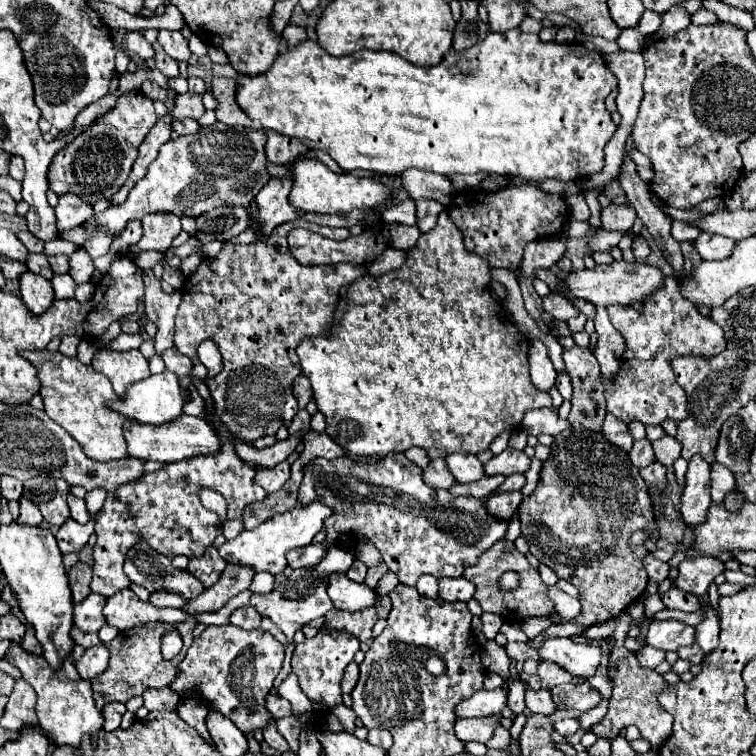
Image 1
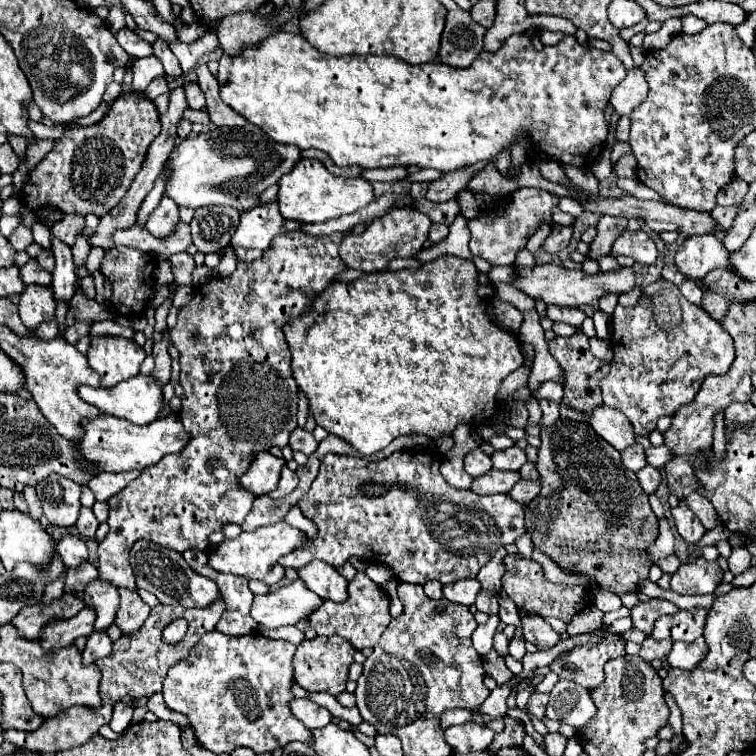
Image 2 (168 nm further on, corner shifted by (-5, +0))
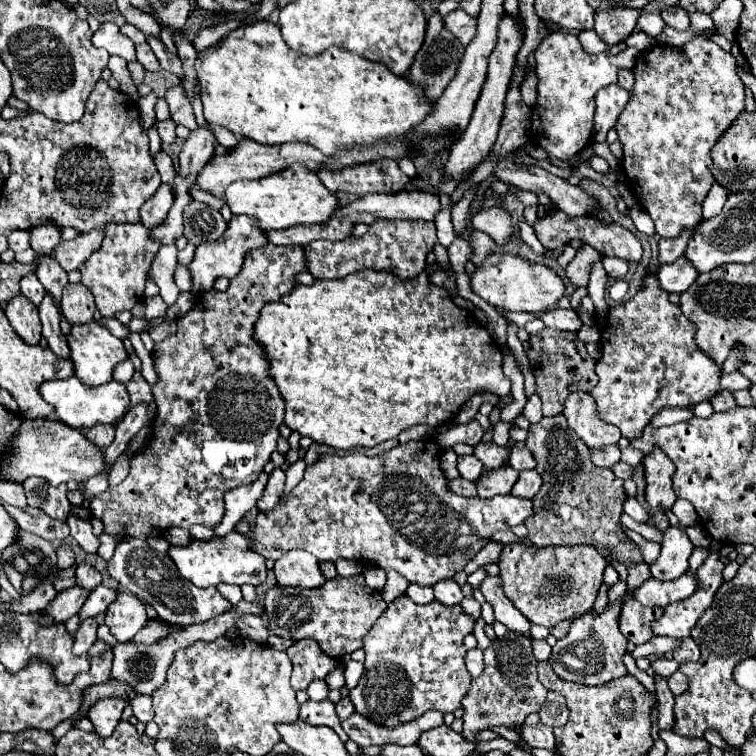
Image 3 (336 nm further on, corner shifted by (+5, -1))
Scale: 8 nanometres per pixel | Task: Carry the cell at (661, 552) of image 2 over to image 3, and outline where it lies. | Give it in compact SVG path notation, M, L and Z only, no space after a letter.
M628 495L628 499L624 501L624 511L630 515L630 517L634 517L636 521L640 521L640 523L644 523L644 519L648 519L648 511L636 501L636 497L632 497L632 495Z

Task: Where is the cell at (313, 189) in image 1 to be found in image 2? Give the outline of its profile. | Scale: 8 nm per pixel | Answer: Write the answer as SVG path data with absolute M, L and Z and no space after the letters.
M302 158L294 168L284 174L278 182L278 204L286 220L300 222L326 222L344 214L354 214L374 202L374 188L362 178L336 178L332 176L320 160Z

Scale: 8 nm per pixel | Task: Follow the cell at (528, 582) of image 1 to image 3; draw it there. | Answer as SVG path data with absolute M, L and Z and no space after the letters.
M508 543L498 559L504 595L530 623L544 627L588 613L602 585L606 565L606 557L590 545L538 549L522 543Z

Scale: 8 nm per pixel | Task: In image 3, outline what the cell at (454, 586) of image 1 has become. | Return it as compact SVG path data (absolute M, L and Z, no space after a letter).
M444 579L440 583L434 583L432 589L434 589L436 601L440 601L442 605L458 605L464 599L462 589L454 579Z

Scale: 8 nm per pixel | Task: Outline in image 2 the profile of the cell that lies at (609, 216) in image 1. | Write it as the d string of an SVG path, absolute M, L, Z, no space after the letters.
M604 214L604 216L600 216L596 228L598 228L598 234L596 234L594 242L590 244L592 250L588 254L588 258L594 258L594 260L600 258L602 254L610 254L614 240L626 230L626 226L624 226L624 220Z

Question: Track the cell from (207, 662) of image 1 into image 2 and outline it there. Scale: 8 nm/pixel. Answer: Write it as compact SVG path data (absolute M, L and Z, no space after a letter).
M218 630L206 632L198 644L190 650L188 658L180 660L168 670L168 676L164 680L164 700L166 706L182 712L190 718L190 724L194 726L194 734L198 734L198 742L206 746L208 750L220 754L220 752L232 752L238 746L246 746L260 752L274 752L276 748L286 746L288 742L300 740L306 746L314 744L314 736L310 730L302 726L302 722L294 720L288 708L288 702L294 698L290 694L292 686L292 656L296 652L296 646L288 640L272 640L258 632L250 632L244 636L226 636Z

